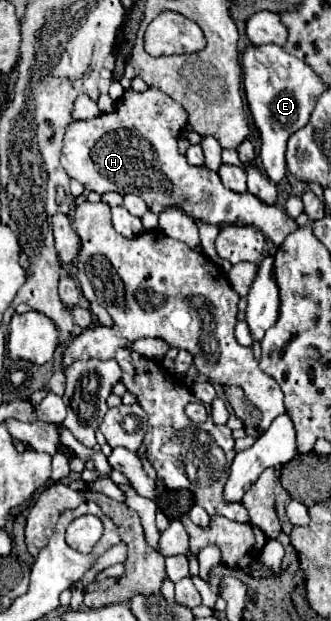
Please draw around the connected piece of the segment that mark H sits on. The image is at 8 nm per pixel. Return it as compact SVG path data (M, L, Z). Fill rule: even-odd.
M150 87L146 93L126 91L112 113L104 113L92 121L74 121L66 129L62 167L80 181L84 189L96 193L116 191L120 195L134 193L142 197L150 211L160 215L164 207L180 207L190 219L224 227L228 223L256 227L264 231L276 247L296 229L278 205L264 205L250 193L234 193L226 189L216 171L188 165L178 153L178 133L186 127L186 111L166 93Z

